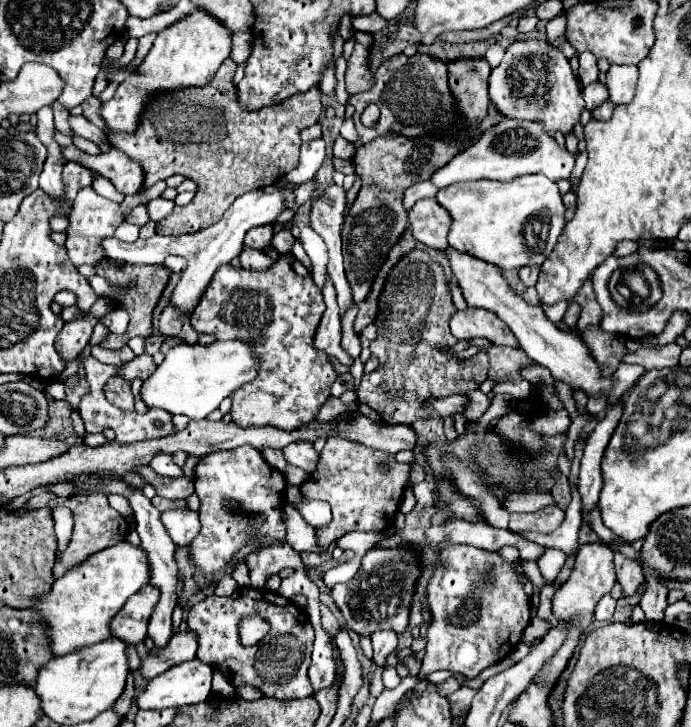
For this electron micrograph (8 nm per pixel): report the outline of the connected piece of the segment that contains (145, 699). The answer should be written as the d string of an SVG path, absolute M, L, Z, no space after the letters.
M194 658L192 662L172 666L172 670L166 670L164 674L152 678L144 688L144 694L140 692L140 696L136 698L136 706L140 710L160 710L160 708L180 708L200 704L208 698L210 688L212 688L212 668Z

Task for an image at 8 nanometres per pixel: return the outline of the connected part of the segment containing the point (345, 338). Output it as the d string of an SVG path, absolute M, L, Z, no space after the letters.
M354 306L352 310L342 314L342 348L348 350L348 354L352 358L358 358L362 352L362 344L360 344L360 336L354 332L354 318L356 318L358 306Z

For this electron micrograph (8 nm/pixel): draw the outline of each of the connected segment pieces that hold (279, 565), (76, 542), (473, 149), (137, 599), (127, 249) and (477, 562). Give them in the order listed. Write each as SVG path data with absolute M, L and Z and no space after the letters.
M276 542L262 546L246 556L246 564L250 568L250 580L254 588L266 588L264 582L270 574L278 574L284 568L300 568L302 558L288 542Z
M76 492L74 496L70 498L52 498L46 508L54 510L58 506L66 506L70 512L72 512L72 518L74 518L74 528L72 528L72 536L70 536L70 542L68 542L68 548L64 552L60 552L56 556L56 564L54 564L54 578L60 578L64 576L64 572L72 566L76 566L78 562L86 560L90 554L96 554L98 550L104 550L108 546L114 546L118 542L122 542L128 534L128 522L114 510L110 508L108 504L108 498L104 494L98 494L98 492Z
M504 118L500 124L486 130L478 142L474 142L464 152L456 154L446 166L432 174L432 184L436 188L446 188L454 182L464 180L512 180L524 174L544 174L550 180L568 178L574 168L576 156L568 152L564 146L558 146L556 140L544 130L542 122L528 122L528 120L508 120Z
M146 584L142 590L138 590L126 604L116 618L112 618L112 636L120 638L126 644L138 644L146 638L146 626L148 618L160 598L158 588Z
M264 186L260 190L252 190L252 192L242 194L240 198L236 198L236 202L222 216L222 220L212 224L212 226L208 226L206 230L200 230L200 232L194 232L194 234L184 234L184 236L160 236L160 234L154 234L152 238L146 238L146 240L138 238L132 244L120 242L118 238L112 236L112 238L104 238L104 242L100 242L100 246L102 246L106 258L118 260L118 262L128 262L128 264L160 265L171 254L180 254L182 258L186 258L188 260L188 268L182 274L176 290L172 292L172 304L180 310L180 314L186 314L186 312L196 308L196 304L198 304L202 292L206 290L208 282L212 280L214 272L220 266L230 264L232 258L236 258L242 252L244 234L252 226L272 224L274 218L282 210L286 210L282 194L274 186Z
M444 542L440 566L428 586L432 624L428 628L420 682L414 692L426 688L424 676L430 672L452 670L466 678L476 678L484 668L506 658L520 644L522 632L530 624L530 598L524 594L522 584L524 576L496 552Z

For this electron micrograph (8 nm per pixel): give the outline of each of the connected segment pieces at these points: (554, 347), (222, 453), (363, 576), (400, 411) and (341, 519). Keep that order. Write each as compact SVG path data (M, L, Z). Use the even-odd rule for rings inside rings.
M446 248L444 250L448 262L450 262L450 270L452 274L456 276L458 280L458 286L468 302L468 306L476 306L476 308L486 308L486 310L492 310L496 312L506 324L508 328L514 332L520 348L526 352L526 356L542 366L546 366L554 378L566 382L568 386L572 388L584 388L588 396L592 396L594 392L598 390L606 390L610 392L612 390L612 378L604 378L600 376L600 368L598 364L594 362L594 358L590 356L590 350L586 348L586 344L582 342L582 338L572 332L562 332L558 330L542 312L540 306L528 306L520 296L516 296L508 282L504 280L502 276L502 270L488 264L488 262L482 262L474 256L468 256L464 252L458 252L458 250L452 250Z
M238 446L232 450L218 450L214 454L206 454L200 458L196 472L194 472L194 486L196 494L202 500L200 506L200 522L202 528L198 536L192 540L192 560L194 564L208 572L220 572L226 562L242 548L246 546L250 534L262 534L268 538L284 540L286 538L286 526L282 522L282 498L286 492L286 480L284 476L274 470L262 454L252 446ZM224 498L232 498L238 502L238 510L226 510ZM252 512L264 512L268 518L260 526L250 526L248 516Z
M412 542L402 544L398 548L372 548L364 558L358 574L346 582L346 584L336 584L332 588L332 598L336 606L340 608L342 616L346 618L346 624L350 630L354 630L360 636L372 636L378 630L392 630L396 634L406 632L408 628L408 616L410 616L410 606L412 606L412 596L416 592L416 582L420 578L420 552Z
M412 250L408 256L404 256L388 274L384 292L380 294L380 310L376 316L376 328L378 338L370 344L372 356L380 360L380 366L362 376L362 382L358 386L358 400L372 410L376 410L382 416L382 422L392 424L414 424L416 420L426 418L428 414L422 410L422 406L430 398L446 398L450 394L466 394L470 390L476 390L488 376L488 356L486 352L478 352L470 360L458 360L452 354L442 354L440 344L442 340L452 340L456 344L456 338L450 334L448 322L452 314L456 312L456 306L452 302L442 266L436 264L424 250Z
M328 438L324 450L320 452L318 468L300 486L300 492L306 500L318 498L318 500L326 500L332 506L332 522L316 530L318 546L326 550L332 540L354 530L370 532L370 530L390 528L394 522L394 514L400 506L400 498L408 474L410 474L410 464L400 464L396 462L394 456L368 450L368 446L360 446L358 442L348 442L346 438ZM382 462L392 466L390 474L382 474L378 470Z

